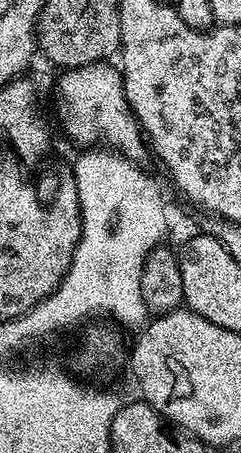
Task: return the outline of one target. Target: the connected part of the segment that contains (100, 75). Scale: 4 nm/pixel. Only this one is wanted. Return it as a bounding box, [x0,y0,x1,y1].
[57,61,147,161]

